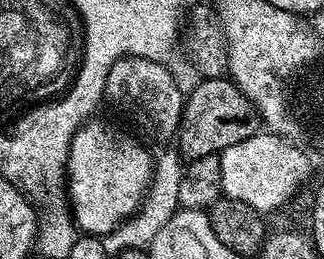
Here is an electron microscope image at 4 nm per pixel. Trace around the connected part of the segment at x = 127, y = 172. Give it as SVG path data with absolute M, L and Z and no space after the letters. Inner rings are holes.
M98 119L81 126L69 148L67 185L71 216L85 235L109 235L142 208L153 182L155 157L139 142L117 129L108 129Z

